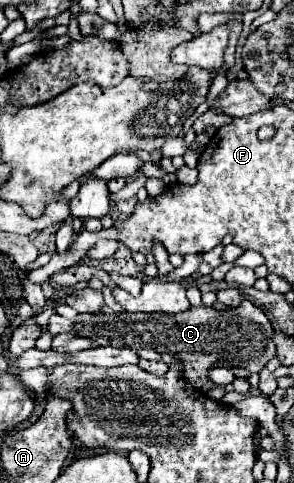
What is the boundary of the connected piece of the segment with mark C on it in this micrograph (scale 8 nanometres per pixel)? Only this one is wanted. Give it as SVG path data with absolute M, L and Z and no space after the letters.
M243 301L235 309L217 311L213 307L191 307L185 313L115 313L103 305L101 313L83 313L73 319L73 325L83 325L81 335L93 339L97 345L111 345L121 349L155 349L157 353L169 353L185 361L185 379L205 393L205 375L211 367L241 367L249 373L259 373L271 357L275 357L273 325L267 315Z

